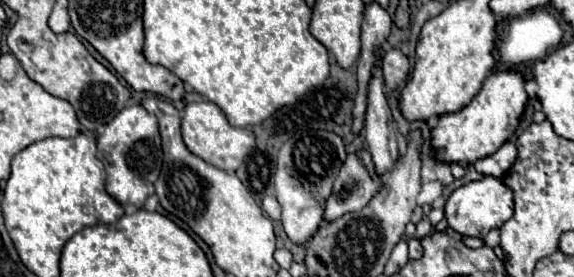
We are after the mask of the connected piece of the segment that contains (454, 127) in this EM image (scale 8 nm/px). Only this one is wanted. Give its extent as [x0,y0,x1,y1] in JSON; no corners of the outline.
[433,71,527,163]

